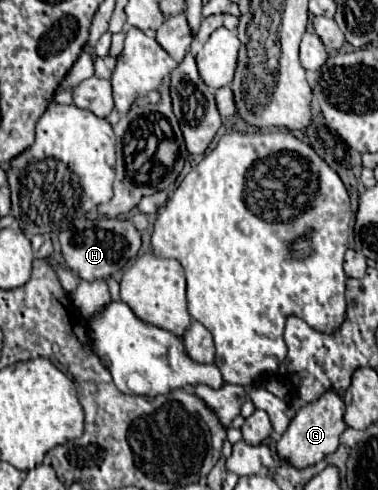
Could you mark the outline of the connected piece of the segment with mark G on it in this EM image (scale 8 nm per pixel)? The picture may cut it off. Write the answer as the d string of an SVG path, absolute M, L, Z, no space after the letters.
M327 389L327 393L323 393L323 397L319 397L319 401L307 403L305 407L301 407L297 411L297 415L289 423L289 429L283 433L283 437L277 443L277 455L287 459L289 465L303 469L303 467L315 465L321 459L325 459L327 455L335 453L339 447L339 437L347 429L347 425L343 421L343 411L345 411L345 403L343 403L341 395L333 389Z

